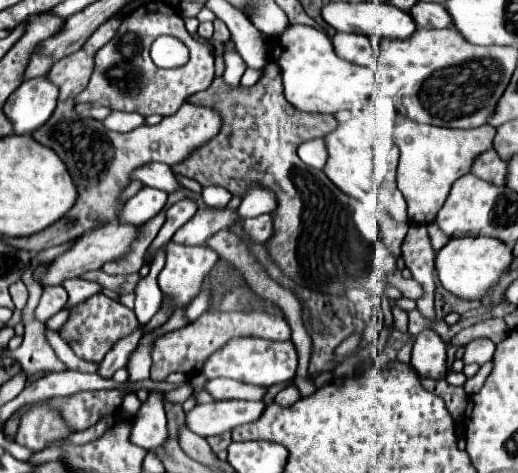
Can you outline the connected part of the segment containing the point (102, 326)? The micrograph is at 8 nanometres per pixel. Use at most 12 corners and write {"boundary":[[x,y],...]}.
{"boundary":[[104,293],[70,307],[58,335],[100,363],[140,323]]}

